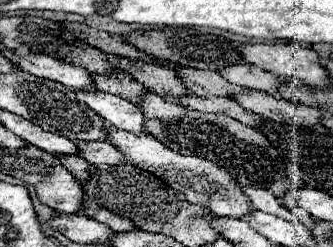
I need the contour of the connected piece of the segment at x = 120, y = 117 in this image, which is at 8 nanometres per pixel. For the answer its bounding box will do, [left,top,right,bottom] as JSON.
[75,89,143,133]

